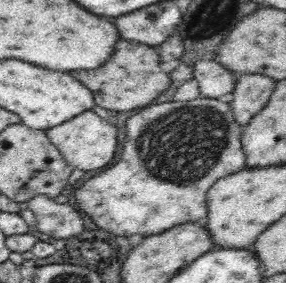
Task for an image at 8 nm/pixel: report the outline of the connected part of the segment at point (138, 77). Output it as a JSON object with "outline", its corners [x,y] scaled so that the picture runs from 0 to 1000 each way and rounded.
{"outline":[[[420,141],[385,219],[371,219],[343,247],[252,254],[252,269],[266,283],[287,283],[287,297],[301,297],[329,325],[329,360],[357,382],[402,389],[413,399],[472,382],[493,389],[594,311],[594,269],[559,244],[563,219],[563,198],[545,166],[483,145]]]}

